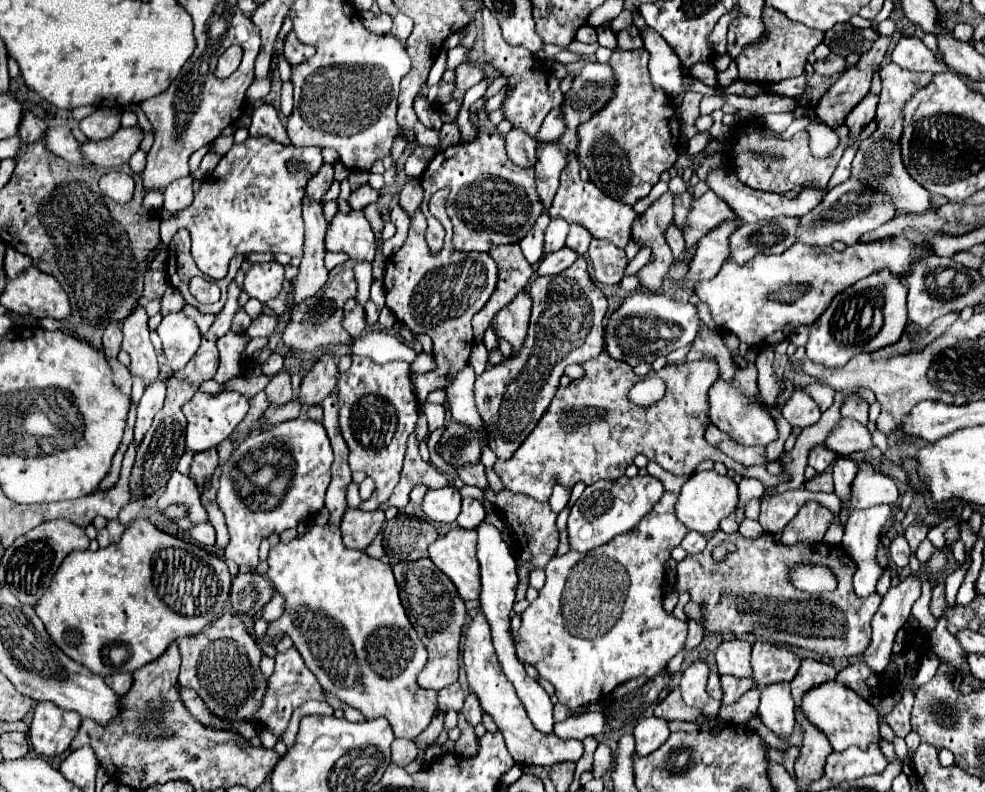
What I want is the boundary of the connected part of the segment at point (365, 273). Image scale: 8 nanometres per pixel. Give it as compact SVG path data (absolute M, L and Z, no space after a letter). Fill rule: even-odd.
M360 262L353 271L357 282L357 301L363 305L370 298L370 288L373 282L371 263Z

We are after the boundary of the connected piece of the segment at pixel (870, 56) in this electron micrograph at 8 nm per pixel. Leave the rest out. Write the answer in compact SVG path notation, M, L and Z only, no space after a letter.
M879 37L877 43L867 53L863 53L853 67L843 71L841 77L819 99L819 103L815 105L815 113L827 127L843 125L853 105L857 105L857 101L861 101L865 93L869 93L873 71L881 65L889 43L889 37Z

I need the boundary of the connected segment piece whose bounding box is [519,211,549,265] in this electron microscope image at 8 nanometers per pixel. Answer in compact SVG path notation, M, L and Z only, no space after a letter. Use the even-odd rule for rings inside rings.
M545 211L545 213L537 219L535 227L525 235L525 239L519 241L521 251L523 251L523 257L525 257L531 265L535 265L535 263L543 257L543 233L545 233L547 225L549 225L549 215L547 215L547 211Z

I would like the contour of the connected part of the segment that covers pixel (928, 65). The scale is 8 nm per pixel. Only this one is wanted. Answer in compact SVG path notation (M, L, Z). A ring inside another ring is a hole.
M901 37L891 55L893 63L911 71L929 71L929 73L945 73L949 65L935 57L919 37Z

